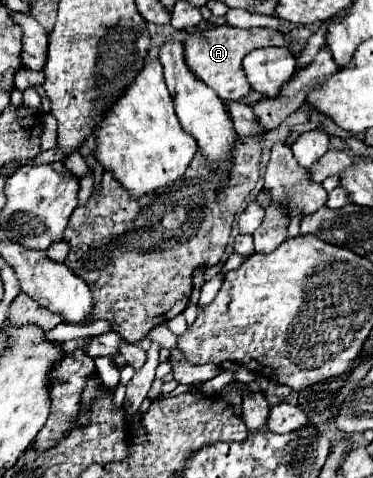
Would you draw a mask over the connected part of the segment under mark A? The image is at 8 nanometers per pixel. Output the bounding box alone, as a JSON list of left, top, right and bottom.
[184,25,290,101]

